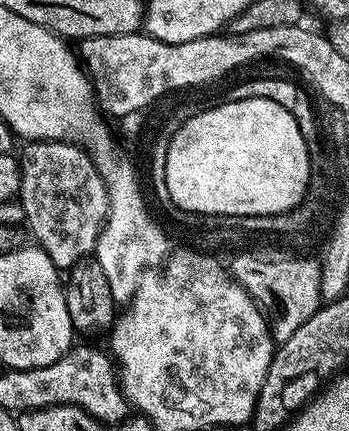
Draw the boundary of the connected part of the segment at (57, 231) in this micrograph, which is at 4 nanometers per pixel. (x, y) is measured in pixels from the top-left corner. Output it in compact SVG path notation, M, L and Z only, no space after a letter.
M29 141L23 146L24 150L19 150L20 159L20 196L18 200L24 208L24 219L26 228L30 234L31 240L35 242L39 248L46 251L46 255L50 255L50 259L55 263L57 269L68 271L72 266L79 263L84 258L91 258L96 252L96 244L98 243L98 235L104 229L104 224L108 218L108 188L104 182L104 177L100 173L99 167L92 159L91 153L87 149L70 141Z

